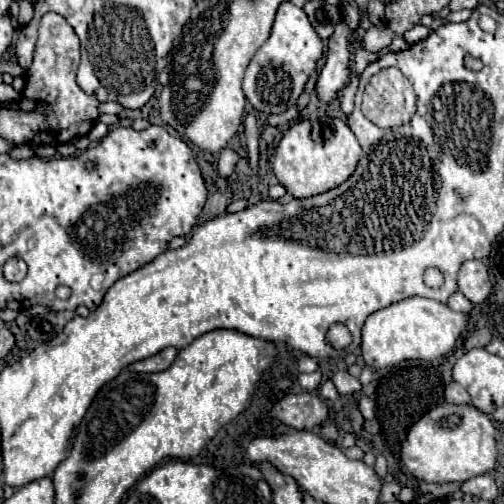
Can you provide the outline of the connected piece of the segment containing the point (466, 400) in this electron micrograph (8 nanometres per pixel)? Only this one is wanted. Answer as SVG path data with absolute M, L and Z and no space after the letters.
M453 382L445 390L445 402L449 402L449 404L471 404L471 398L465 392L465 388L461 388L457 382Z

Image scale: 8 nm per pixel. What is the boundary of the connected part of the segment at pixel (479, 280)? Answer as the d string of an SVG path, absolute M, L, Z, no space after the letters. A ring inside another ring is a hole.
M481 260L465 262L459 270L459 290L473 304L483 304L493 290L489 268Z

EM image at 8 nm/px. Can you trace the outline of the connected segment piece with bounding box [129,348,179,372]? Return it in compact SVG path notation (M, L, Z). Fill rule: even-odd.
M165 348L165 350L161 350L161 352L155 354L155 356L149 356L149 358L145 358L145 360L133 362L133 364L129 366L129 370L131 370L131 372L161 372L161 370L167 370L167 368L173 364L177 352L179 352L177 348Z

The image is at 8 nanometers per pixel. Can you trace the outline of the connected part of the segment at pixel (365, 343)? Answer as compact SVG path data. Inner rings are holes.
M405 298L387 308L373 312L361 328L361 356L363 362L375 370L395 366L403 360L435 360L451 352L463 328L467 316L453 312L447 304L429 298Z

